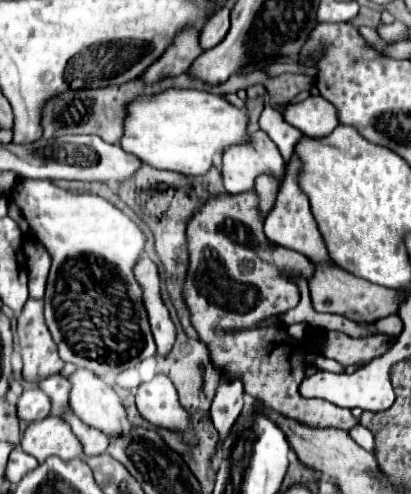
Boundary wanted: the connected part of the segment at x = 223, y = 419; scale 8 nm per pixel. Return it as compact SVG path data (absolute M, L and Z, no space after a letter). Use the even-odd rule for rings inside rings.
M221 382L211 404L211 418L219 432L219 444L227 438L233 422L239 418L243 408L243 384L241 382Z

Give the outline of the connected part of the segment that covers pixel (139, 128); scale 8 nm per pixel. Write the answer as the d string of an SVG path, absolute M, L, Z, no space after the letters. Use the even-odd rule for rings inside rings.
M165 90L165 94L153 98L133 98L125 106L125 112L121 148L153 168L181 172L185 176L205 174L217 150L223 154L231 144L245 142L249 134L247 114L231 106L223 96L205 90Z

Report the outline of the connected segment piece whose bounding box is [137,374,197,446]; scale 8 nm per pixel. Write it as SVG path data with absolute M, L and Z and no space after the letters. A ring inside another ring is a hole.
M159 374L151 382L145 382L137 390L137 408L141 416L157 428L177 432L183 442L197 446L191 414L179 404L173 382Z

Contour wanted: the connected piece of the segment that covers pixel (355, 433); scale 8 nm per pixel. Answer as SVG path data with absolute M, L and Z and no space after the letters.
M361 424L353 426L353 430L349 430L349 436L351 436L361 448L373 450L373 434L371 434L365 426L361 426Z

